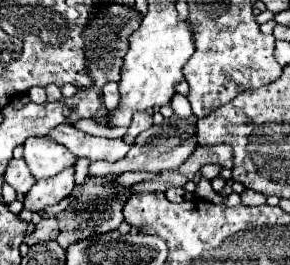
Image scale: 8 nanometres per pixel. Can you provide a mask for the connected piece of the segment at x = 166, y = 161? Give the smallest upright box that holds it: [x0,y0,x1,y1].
[89,115,197,177]

